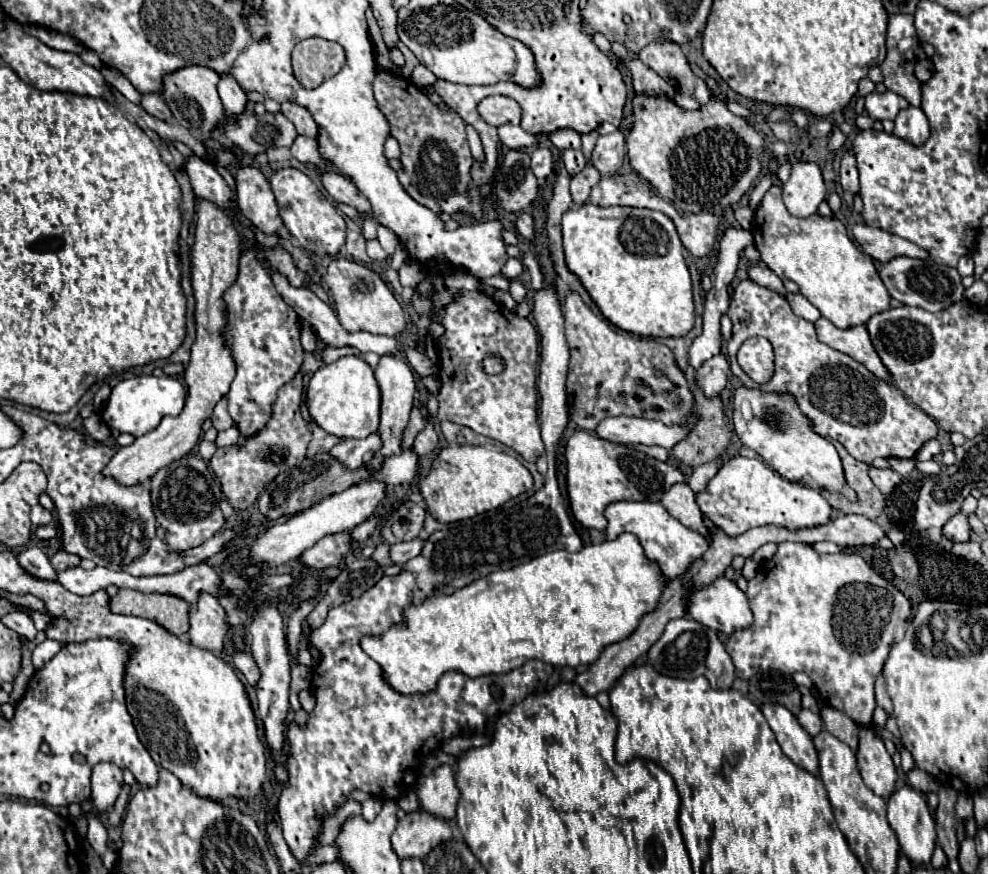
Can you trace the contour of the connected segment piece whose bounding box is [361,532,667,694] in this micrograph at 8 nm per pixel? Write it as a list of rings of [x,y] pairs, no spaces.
[[[625,532],[625,534],[619,534],[615,540],[605,540],[603,544],[589,544],[585,546],[583,550],[579,552],[567,552],[567,550],[555,550],[555,552],[549,552],[545,556],[539,556],[527,564],[521,564],[521,566],[515,566],[511,570],[499,570],[499,572],[493,572],[489,574],[489,578],[481,578],[473,584],[469,584],[467,588],[461,588],[461,590],[455,590],[451,596],[445,596],[445,594],[439,594],[435,592],[433,596],[429,596],[425,602],[417,604],[417,606],[409,606],[403,614],[403,624],[401,626],[393,626],[389,628],[381,638],[373,638],[373,636],[365,636],[361,640],[361,648],[381,664],[383,672],[385,672],[385,678],[389,680],[389,684],[397,690],[397,692],[403,692],[403,694],[417,694],[417,692],[431,692],[437,684],[437,680],[441,678],[441,674],[449,672],[449,670],[459,670],[471,678],[475,676],[483,676],[483,674],[507,674],[519,666],[523,666],[527,660],[533,660],[533,658],[539,658],[541,662],[547,662],[547,664],[553,664],[553,666],[579,666],[579,664],[593,664],[601,650],[613,642],[621,642],[625,640],[629,634],[633,634],[633,630],[637,628],[637,622],[647,614],[647,612],[653,612],[657,608],[657,602],[661,598],[661,590],[665,588],[667,580],[665,576],[661,574],[657,562],[653,562],[651,558],[645,556],[645,550],[639,542],[639,538],[631,532]]]

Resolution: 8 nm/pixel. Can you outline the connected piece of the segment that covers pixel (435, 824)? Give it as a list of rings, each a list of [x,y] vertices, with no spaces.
[[[415,810],[399,820],[391,844],[395,854],[403,858],[427,858],[433,846],[451,840],[451,820],[435,818],[425,810]]]

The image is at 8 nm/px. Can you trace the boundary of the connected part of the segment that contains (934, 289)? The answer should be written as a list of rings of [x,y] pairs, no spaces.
[[[893,258],[883,266],[879,272],[885,288],[889,294],[909,306],[919,306],[929,312],[939,312],[943,308],[949,308],[955,302],[963,300],[963,282],[961,274],[951,266],[935,264],[933,260],[917,260],[917,258]]]

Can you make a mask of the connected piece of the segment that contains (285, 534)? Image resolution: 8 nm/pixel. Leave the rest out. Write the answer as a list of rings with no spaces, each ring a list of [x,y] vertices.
[[[377,480],[361,482],[357,486],[349,486],[349,490],[343,490],[341,494],[333,494],[329,498],[323,498],[321,502],[317,502],[317,506],[291,518],[289,522],[277,524],[277,526],[269,528],[267,532],[259,534],[251,544],[253,562],[279,566],[279,564],[285,564],[289,560],[295,560],[305,550],[309,550],[315,542],[319,542],[323,536],[337,534],[337,532],[349,532],[357,524],[371,518],[373,512],[377,510],[377,506],[383,502],[383,498],[385,498],[385,484],[377,482]]]

